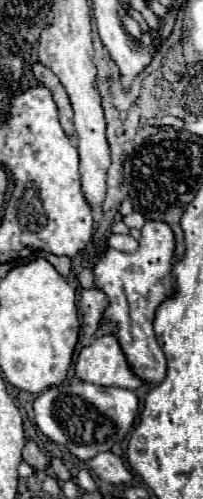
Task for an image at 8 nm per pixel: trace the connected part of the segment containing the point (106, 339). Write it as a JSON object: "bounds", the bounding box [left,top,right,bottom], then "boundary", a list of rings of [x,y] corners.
{"bounds":[75,335,143,389],"boundary":[[[101,335],[81,349],[75,363],[75,377],[101,387],[137,389],[143,385],[143,381],[131,371],[113,335]]]}

